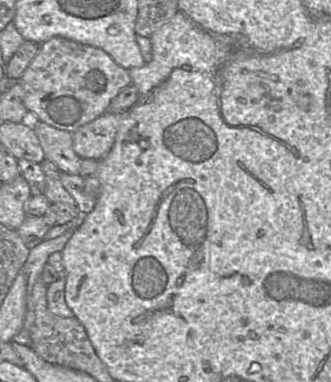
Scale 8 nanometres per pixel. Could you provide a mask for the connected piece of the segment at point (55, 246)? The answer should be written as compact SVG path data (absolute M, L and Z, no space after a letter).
M79 213L70 222L72 226L65 233L56 238L44 240L39 245L30 249L28 259L22 267L22 270L27 277L27 312L24 319L24 324L29 311L29 295L32 295L34 284L39 278L41 278L48 257L54 252L61 252L78 226L83 223L81 213Z

